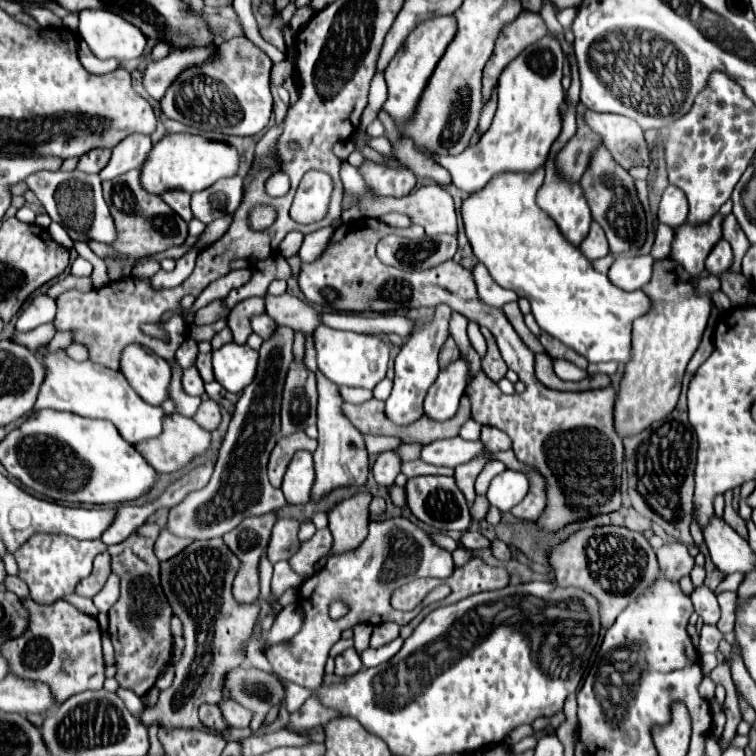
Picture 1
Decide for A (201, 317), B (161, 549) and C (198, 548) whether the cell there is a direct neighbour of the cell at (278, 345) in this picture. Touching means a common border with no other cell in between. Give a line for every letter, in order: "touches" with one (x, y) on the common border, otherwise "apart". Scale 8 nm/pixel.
A: apart
B: touches (175, 533)
C: touches (206, 538)

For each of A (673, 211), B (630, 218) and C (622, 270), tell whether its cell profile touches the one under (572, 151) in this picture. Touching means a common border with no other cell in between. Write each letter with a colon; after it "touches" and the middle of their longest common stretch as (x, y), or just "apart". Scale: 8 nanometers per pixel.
A: apart
B: touches (589, 162)
C: apart

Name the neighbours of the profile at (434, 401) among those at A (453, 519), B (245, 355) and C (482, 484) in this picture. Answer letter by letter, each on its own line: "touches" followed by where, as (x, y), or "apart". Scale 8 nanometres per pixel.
A: apart
B: apart
C: apart

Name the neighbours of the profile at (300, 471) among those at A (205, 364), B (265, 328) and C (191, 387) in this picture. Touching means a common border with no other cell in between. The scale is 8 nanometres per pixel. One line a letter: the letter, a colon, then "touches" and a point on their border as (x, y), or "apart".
A: apart
B: apart
C: apart

